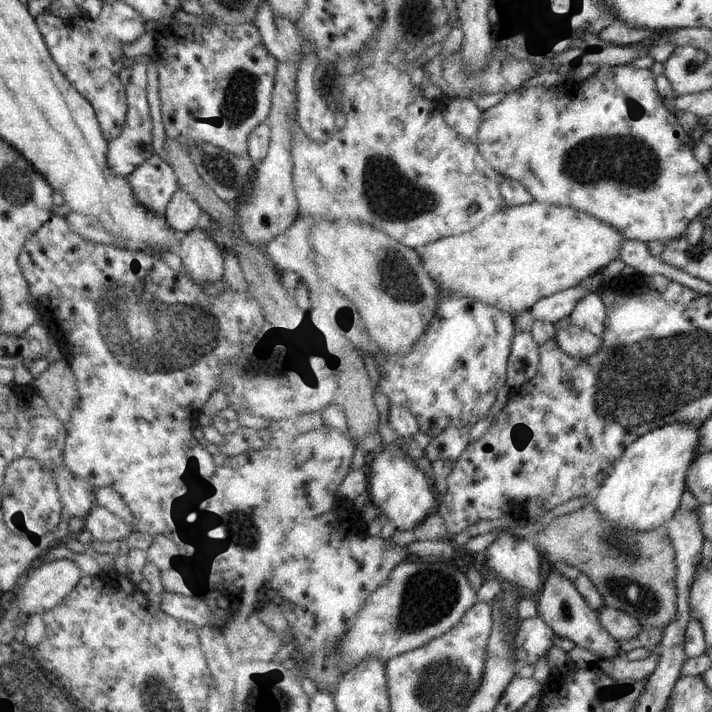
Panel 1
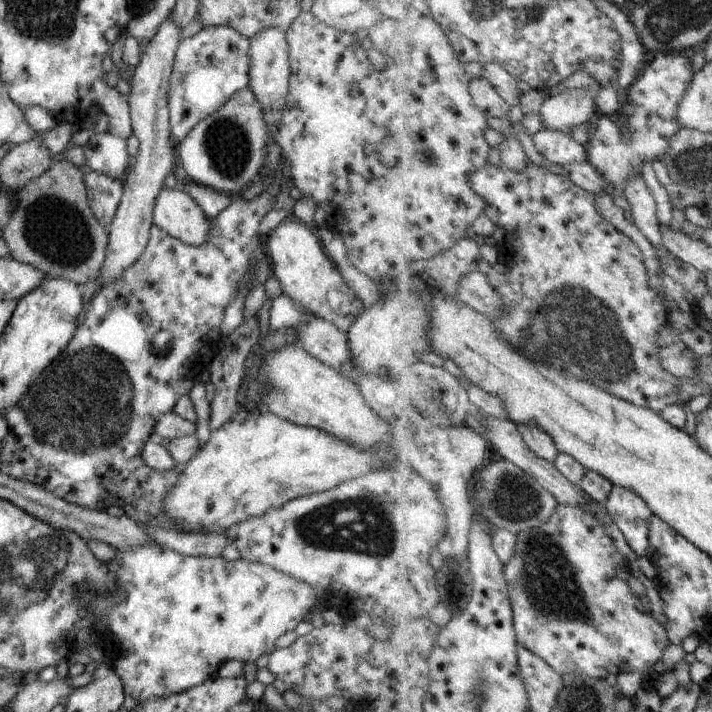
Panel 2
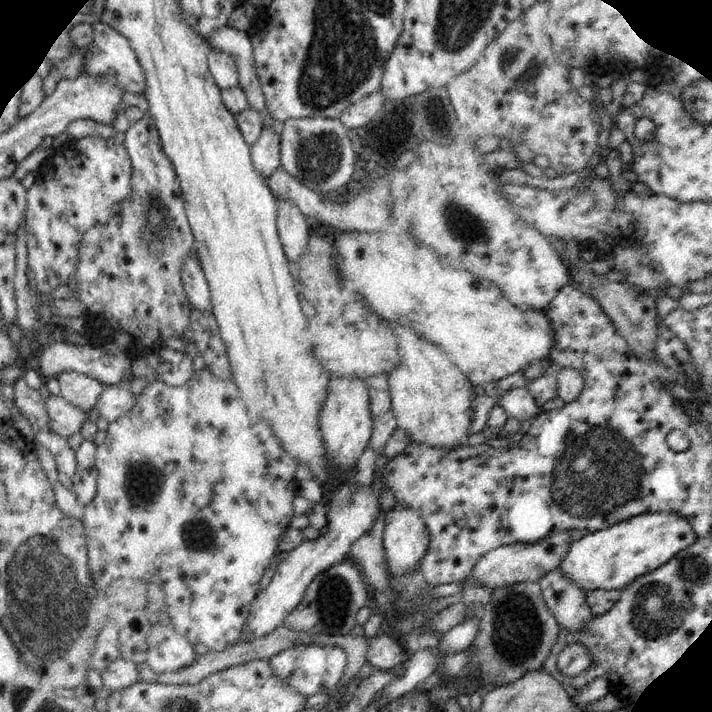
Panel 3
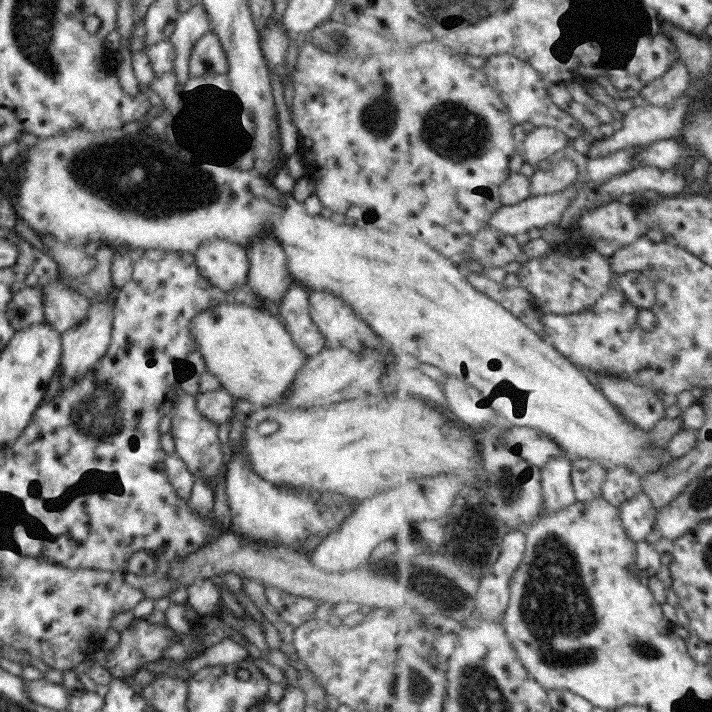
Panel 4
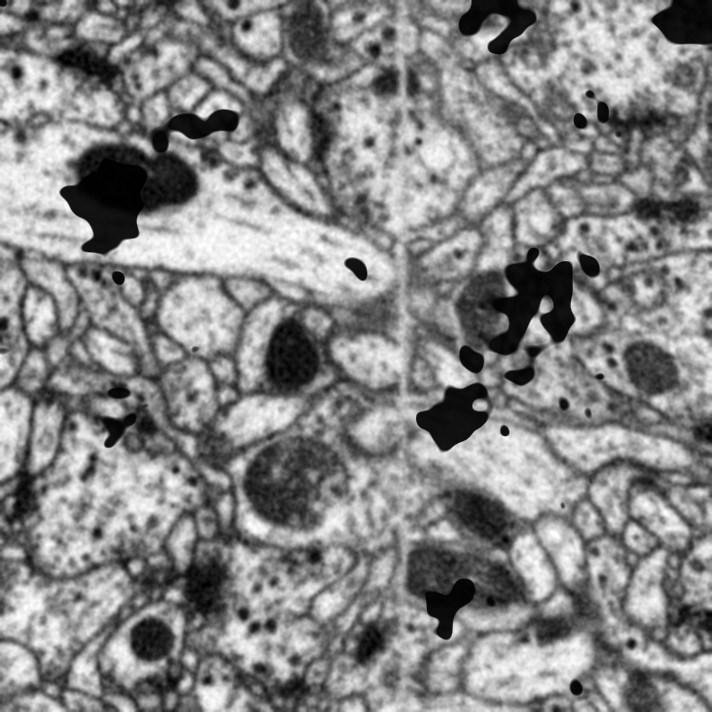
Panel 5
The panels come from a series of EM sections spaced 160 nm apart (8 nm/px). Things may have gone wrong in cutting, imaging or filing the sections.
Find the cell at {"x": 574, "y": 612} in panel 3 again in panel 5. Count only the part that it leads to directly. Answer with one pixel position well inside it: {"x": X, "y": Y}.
{"x": 113, "y": 355}

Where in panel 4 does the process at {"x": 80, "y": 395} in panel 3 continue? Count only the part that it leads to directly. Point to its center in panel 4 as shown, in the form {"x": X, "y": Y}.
{"x": 563, "y": 173}

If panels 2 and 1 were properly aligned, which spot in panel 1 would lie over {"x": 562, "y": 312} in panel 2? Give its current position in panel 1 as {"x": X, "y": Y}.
{"x": 145, "y": 350}

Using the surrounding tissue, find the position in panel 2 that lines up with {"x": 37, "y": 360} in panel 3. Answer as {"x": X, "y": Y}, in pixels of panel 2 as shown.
{"x": 608, "y": 160}

